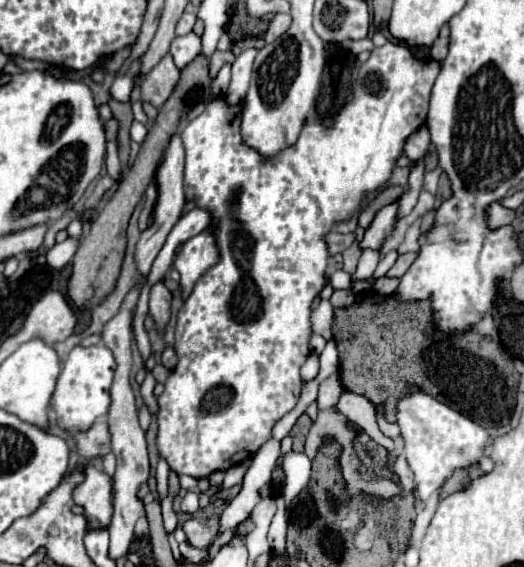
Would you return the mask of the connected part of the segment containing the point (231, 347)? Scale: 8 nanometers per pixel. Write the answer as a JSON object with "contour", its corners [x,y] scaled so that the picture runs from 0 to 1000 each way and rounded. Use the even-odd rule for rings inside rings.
{"contour":[[[740,74],[729,85],[714,85],[710,99],[687,116],[683,131],[676,131],[672,169],[664,173],[660,187],[641,205],[603,212],[599,219],[584,219],[569,250],[561,257],[538,265],[531,275],[523,275],[515,282],[504,282],[500,275],[492,275],[492,268],[485,268],[481,261],[469,261],[462,254],[462,243],[458,243],[462,187],[439,190],[439,183],[431,183],[427,173],[412,173],[412,176],[397,180],[393,194],[378,208],[363,212],[351,222],[351,229],[344,233],[351,261],[355,261],[355,296],[351,296],[355,349],[366,349],[378,367],[389,367],[389,370],[401,374],[405,392],[412,395],[412,423],[416,423],[416,437],[420,437],[420,459],[374,497],[366,519],[355,526],[351,540],[340,550],[336,603],[332,603],[332,614],[336,614],[336,624],[340,624],[340,642],[328,653],[324,667],[317,670],[313,691],[302,698],[302,772],[298,772],[298,783],[302,783],[305,804],[321,815],[321,822],[332,832],[359,836],[366,843],[393,843],[412,829],[435,829],[443,822],[462,818],[466,811],[481,808],[481,801],[489,801],[489,794],[508,776],[515,776],[523,748],[565,716],[565,709],[573,702],[573,688],[576,688],[573,646],[584,638],[584,631],[592,624],[592,610],[588,610],[588,596],[595,589],[595,582],[592,582],[592,536],[618,504],[618,476],[626,469],[626,441],[622,441],[622,430],[618,430],[618,416],[634,406],[634,399],[641,392],[660,388],[672,374],[679,374],[687,367],[687,356],[691,356],[695,342],[702,342],[710,335],[721,335],[744,314],[744,303],[756,289],[756,279],[767,272],[767,257],[771,257],[775,243],[786,233],[794,233],[813,212],[817,173],[821,173],[824,148],[836,134],[836,120],[840,120],[840,113],[828,109],[828,106],[821,106],[821,109],[798,106],[786,95],[786,88],[775,85],[771,78]]]}

